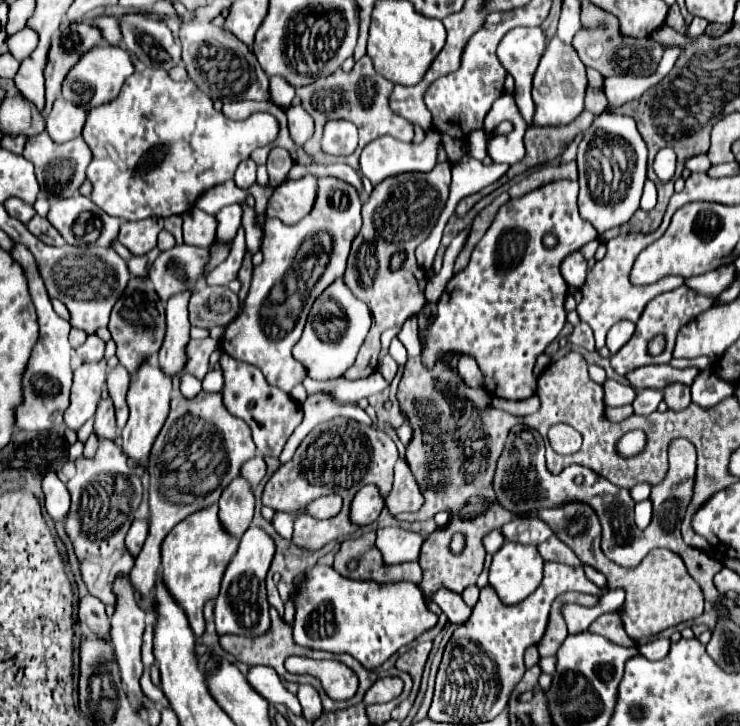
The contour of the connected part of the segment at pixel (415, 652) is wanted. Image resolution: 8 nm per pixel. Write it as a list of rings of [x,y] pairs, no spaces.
[[[426,641],[426,643],[418,643],[416,647],[408,649],[398,661],[396,661],[396,669],[402,669],[406,673],[410,673],[410,677],[418,683],[420,677],[422,677],[422,669],[424,669],[424,663],[428,659],[428,653],[432,649],[432,643]]]

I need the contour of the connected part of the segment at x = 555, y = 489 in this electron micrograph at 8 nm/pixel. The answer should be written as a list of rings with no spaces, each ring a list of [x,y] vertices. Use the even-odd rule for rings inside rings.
[[[516,425],[512,427],[504,453],[498,459],[496,467],[496,477],[494,477],[494,491],[500,501],[500,505],[508,507],[516,515],[536,515],[540,509],[546,507],[556,507],[564,505],[568,501],[584,501],[600,517],[602,523],[602,551],[610,555],[610,559],[622,567],[636,567],[652,549],[656,547],[666,547],[680,555],[686,563],[686,569],[690,577],[700,583],[704,597],[710,597],[712,593],[718,595],[712,579],[714,575],[722,569],[722,563],[706,555],[704,551],[690,547],[682,541],[680,535],[680,523],[686,513],[686,507],[692,499],[694,491],[694,475],[696,475],[696,449],[694,445],[686,439],[673,440],[668,448],[669,469],[666,477],[652,487],[652,503],[654,503],[654,517],[652,523],[646,531],[640,531],[634,523],[634,501],[630,497],[628,489],[616,487],[602,475],[594,473],[588,467],[572,465],[566,467],[560,475],[552,475],[544,467],[544,457],[542,457],[542,437],[536,429],[526,427],[526,425]],[[574,489],[582,489],[576,491]]]

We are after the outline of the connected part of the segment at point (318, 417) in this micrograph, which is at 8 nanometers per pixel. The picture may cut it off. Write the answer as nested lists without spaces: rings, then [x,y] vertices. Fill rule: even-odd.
[[[314,393],[308,395],[308,399],[302,403],[304,407],[304,421],[296,427],[296,431],[292,433],[292,437],[288,439],[284,451],[282,451],[279,461],[284,464],[294,455],[294,451],[298,449],[298,445],[302,443],[302,439],[318,425],[324,421],[330,421],[334,417],[346,417],[346,419],[354,419],[358,423],[364,425],[372,425],[372,419],[364,413],[364,409],[360,409],[358,405],[352,403],[338,403],[332,395],[326,393]]]

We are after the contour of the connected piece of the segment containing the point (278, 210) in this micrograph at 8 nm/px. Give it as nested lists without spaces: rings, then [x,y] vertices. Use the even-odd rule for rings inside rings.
[[[304,175],[302,179],[286,181],[270,195],[266,217],[276,217],[286,225],[298,223],[304,215],[308,215],[314,199],[316,199],[314,175]]]

